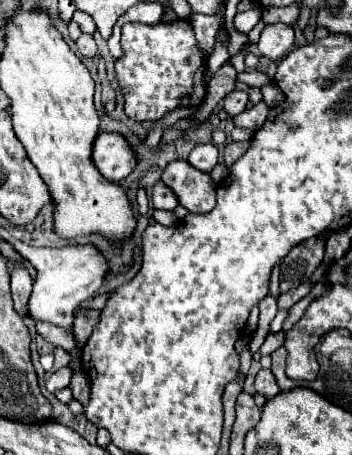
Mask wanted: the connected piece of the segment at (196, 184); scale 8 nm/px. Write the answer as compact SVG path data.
M171 162L163 170L161 180L175 192L181 206L185 206L189 212L207 214L215 208L215 182L209 174L193 170L189 162Z

